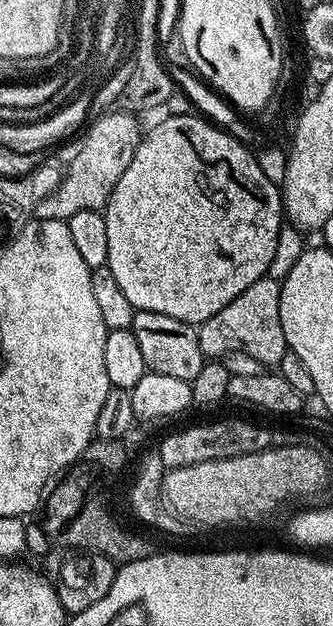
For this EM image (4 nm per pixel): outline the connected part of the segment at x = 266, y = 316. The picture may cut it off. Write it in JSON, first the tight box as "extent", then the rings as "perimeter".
{"extent":[198,276,289,368],"perimeter":[[[267,276],[254,280],[254,284],[250,284],[246,292],[234,296],[222,312],[214,312],[210,320],[201,322],[198,333],[205,359],[220,360],[232,352],[244,352],[267,368],[279,367],[282,356],[289,353],[286,336],[282,332],[280,282]]]}

